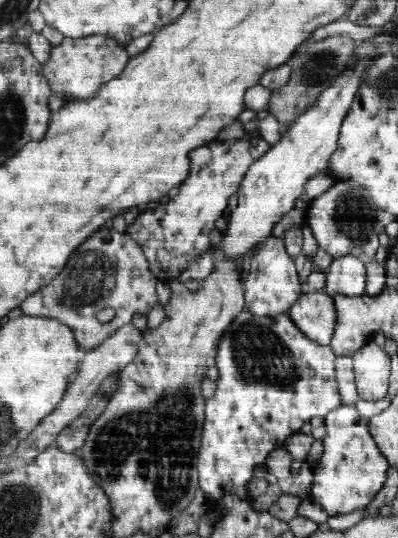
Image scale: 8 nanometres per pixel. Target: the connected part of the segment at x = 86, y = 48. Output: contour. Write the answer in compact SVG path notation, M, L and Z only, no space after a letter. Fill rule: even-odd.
M93 35L83 38L63 37L63 40L49 50L45 62L41 62L41 74L47 81L50 95L59 95L69 102L69 98L91 98L100 86L117 78L127 61L127 51L117 41Z

